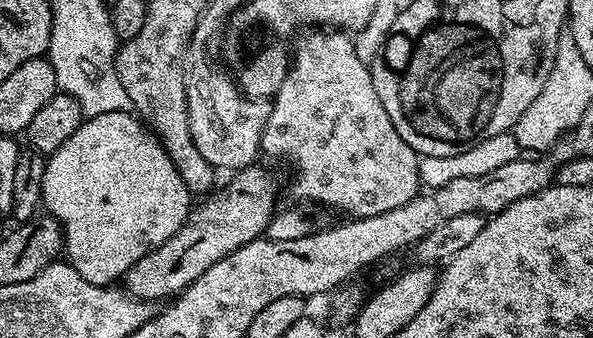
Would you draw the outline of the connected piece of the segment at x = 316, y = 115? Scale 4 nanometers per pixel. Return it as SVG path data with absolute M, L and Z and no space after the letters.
M307 29L294 40L294 43L295 51L293 47L289 55L287 76L285 81L281 81L281 89L277 89L271 103L271 112L261 137L261 151L264 156L268 155L271 159L284 159L295 170L295 184L292 185L291 191L299 198L296 200L306 201L308 204L320 203L323 207L344 211L344 216L364 219L373 217L377 213L389 213L389 209L397 209L420 194L419 161L421 156L409 145L405 145L401 133L397 133L397 129L393 129L393 121L389 121L389 113L385 113L385 105L381 105L381 97L377 97L377 89L373 89L370 66L363 63L361 57L357 57L354 38L342 29Z

